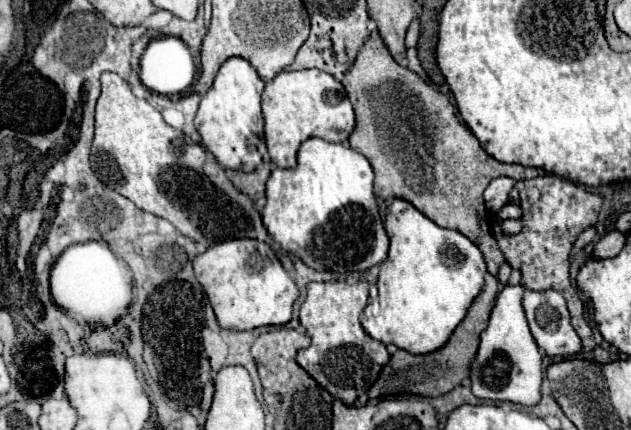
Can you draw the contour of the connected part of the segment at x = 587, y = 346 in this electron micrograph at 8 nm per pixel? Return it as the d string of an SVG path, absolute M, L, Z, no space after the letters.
M554 174L538 176L532 180L520 180L516 188L520 192L520 206L522 206L522 218L520 218L522 232L510 236L500 230L496 232L494 238L502 254L506 256L506 262L512 268L518 268L522 272L524 288L530 288L530 290L550 290L552 288L564 294L568 308L572 312L572 324L582 338L584 350L592 350L596 344L592 338L592 330L582 316L582 300L570 282L568 252L574 246L578 234L598 222L598 212L600 212L603 198L588 191L584 186L578 186Z

